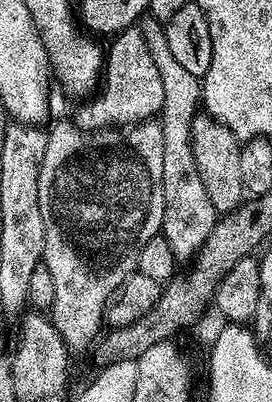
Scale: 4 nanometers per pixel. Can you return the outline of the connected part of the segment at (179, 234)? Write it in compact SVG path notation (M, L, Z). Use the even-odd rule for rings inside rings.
M145 18L140 21L139 27L163 82L163 106L159 113L163 130L163 222L160 235L167 238L171 254L175 254L177 261L189 262L207 241L207 234L211 234L219 219L219 213L215 206L211 206L211 198L207 196L207 186L203 186L203 178L195 166L193 148L189 145L193 136L193 122L203 104L203 84L198 76L190 74L174 58L171 50L167 50L167 34L162 21Z

